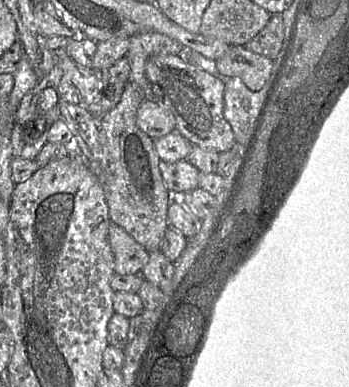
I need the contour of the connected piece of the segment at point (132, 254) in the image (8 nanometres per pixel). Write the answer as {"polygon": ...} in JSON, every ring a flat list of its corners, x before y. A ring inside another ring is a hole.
{"polygon":[[110,223,108,238,114,259,114,273,141,274,149,252,116,224]]}

